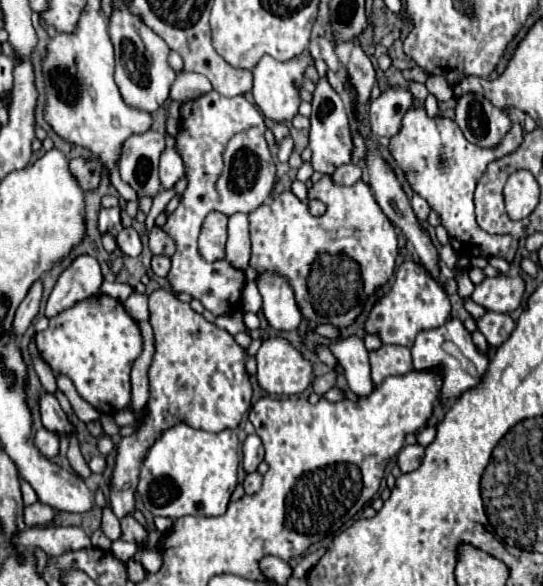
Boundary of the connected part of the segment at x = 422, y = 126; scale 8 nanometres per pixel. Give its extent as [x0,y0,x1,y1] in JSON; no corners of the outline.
[390,108,522,262]

